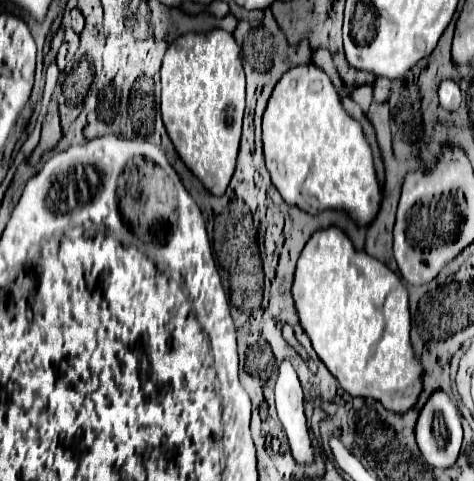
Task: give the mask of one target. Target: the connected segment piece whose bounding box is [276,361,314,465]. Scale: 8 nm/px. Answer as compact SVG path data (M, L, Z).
M282 361L276 379L276 411L290 439L292 455L298 463L308 465L314 461L310 433L304 417L304 397L298 375L290 361Z

